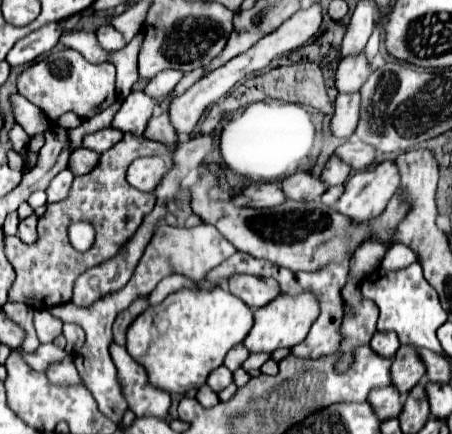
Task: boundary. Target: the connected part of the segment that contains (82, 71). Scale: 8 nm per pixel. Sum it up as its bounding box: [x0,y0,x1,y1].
[18,49,116,121]

